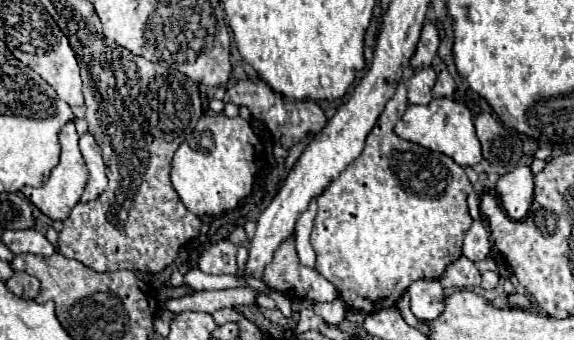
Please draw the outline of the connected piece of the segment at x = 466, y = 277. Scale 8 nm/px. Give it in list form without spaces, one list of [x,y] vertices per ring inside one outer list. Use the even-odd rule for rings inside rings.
[[[461,257],[457,263],[449,265],[449,271],[439,279],[443,287],[473,287],[481,283],[481,273],[477,271],[475,263]]]

